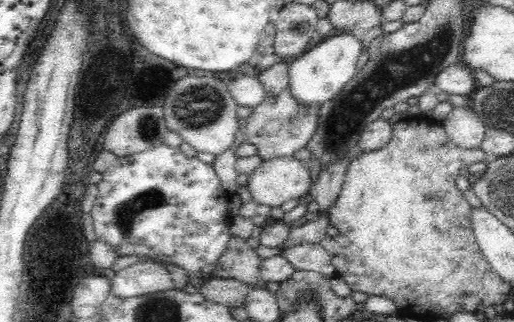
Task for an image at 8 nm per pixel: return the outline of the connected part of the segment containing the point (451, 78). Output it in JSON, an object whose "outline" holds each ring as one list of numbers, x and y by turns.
{"outline":[[458,61,438,73,433,87,437,92,445,91,445,93,467,97,478,87,475,84,474,73,471,68]]}

